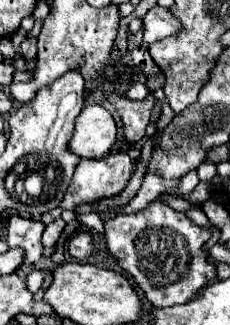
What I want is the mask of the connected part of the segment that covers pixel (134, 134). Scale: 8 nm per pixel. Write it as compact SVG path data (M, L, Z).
M110 95L108 101L116 107L116 111L122 117L126 141L130 141L130 143L140 141L150 123L150 115L154 109L154 97L148 95L144 101L130 101L120 95Z

